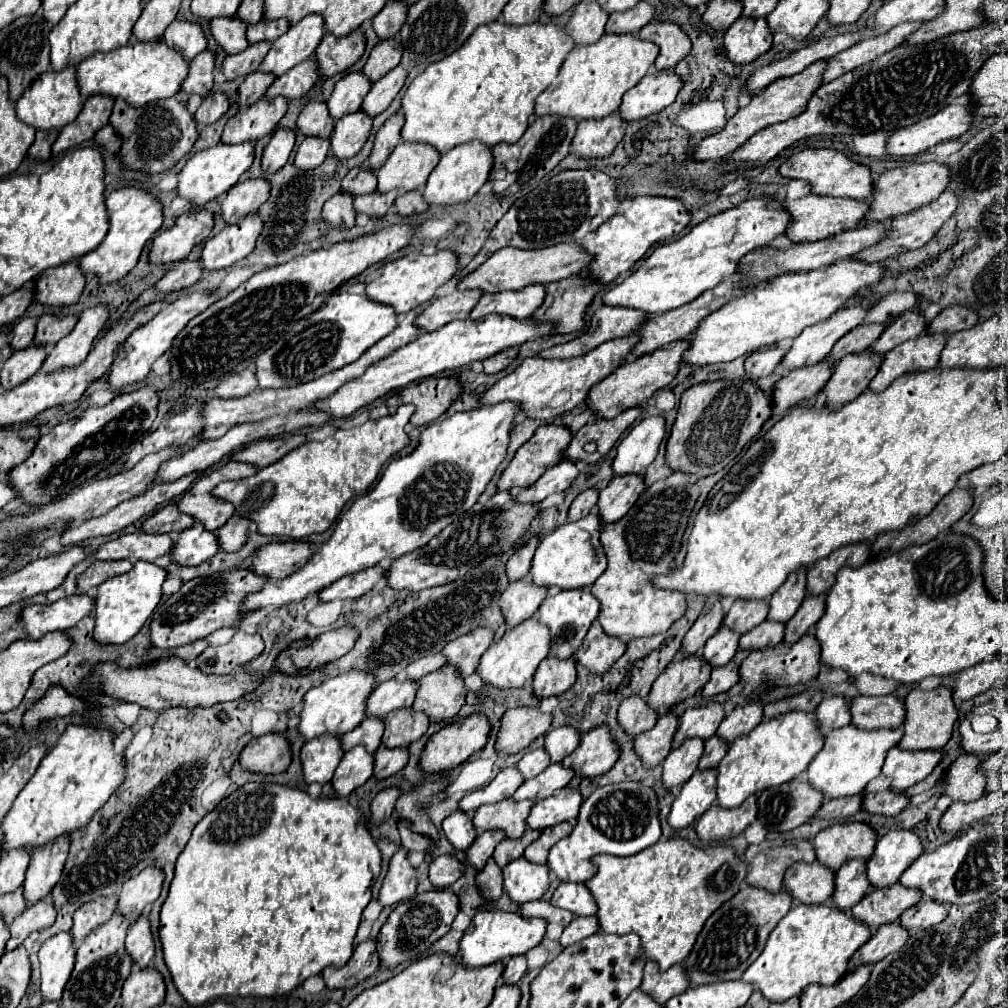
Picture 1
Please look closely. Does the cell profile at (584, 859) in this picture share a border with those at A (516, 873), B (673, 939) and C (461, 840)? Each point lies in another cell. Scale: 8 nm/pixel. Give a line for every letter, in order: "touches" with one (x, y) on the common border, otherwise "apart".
A: touches (549, 868)
B: touches (617, 855)
C: apart

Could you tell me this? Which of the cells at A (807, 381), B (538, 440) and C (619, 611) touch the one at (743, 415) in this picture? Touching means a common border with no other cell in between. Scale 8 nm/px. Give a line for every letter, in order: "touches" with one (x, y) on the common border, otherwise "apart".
A: touches (771, 404)
B: apart
C: touches (687, 473)

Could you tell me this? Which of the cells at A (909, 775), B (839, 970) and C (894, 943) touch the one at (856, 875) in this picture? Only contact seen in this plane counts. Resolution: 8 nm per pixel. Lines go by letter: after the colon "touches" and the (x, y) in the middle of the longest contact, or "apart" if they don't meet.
A: apart
B: touches (839, 907)
C: apart

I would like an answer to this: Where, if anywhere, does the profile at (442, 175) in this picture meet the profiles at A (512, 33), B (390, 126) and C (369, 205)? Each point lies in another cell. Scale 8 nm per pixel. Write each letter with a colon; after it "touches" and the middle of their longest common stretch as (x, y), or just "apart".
A: touches (466, 143)
B: apart
C: apart

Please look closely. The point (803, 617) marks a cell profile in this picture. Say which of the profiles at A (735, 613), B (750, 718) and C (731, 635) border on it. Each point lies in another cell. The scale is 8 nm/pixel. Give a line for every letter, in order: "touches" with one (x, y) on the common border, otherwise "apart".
A: apart
B: apart
C: apart

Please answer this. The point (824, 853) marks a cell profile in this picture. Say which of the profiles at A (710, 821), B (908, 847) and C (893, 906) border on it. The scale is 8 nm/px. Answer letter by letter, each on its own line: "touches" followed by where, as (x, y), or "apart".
A: apart
B: touches (873, 849)
C: apart

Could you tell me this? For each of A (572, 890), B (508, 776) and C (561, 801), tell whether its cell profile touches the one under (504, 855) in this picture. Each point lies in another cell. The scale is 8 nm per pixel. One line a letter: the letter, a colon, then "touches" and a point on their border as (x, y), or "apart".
A: apart
B: apart
C: touches (533, 830)

